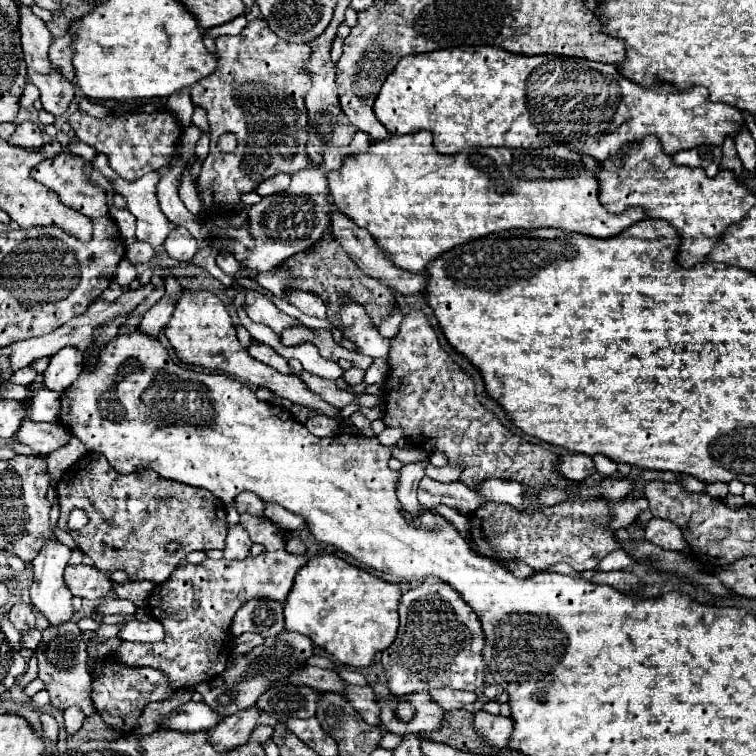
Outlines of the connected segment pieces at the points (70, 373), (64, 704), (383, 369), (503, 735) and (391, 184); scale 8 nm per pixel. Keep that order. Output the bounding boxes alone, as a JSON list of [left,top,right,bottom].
[[44,346,82,390],[36,622,94,716],[364,358,389,384],[474,710,514,748],[328,130,646,274]]

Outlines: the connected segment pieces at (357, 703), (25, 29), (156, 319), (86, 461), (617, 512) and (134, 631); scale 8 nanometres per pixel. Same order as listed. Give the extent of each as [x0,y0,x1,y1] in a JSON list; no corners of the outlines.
[[342,684,380,726],[20,6,76,116],[138,296,174,340],[56,452,224,584],[607,498,649,532],[118,620,166,642]]

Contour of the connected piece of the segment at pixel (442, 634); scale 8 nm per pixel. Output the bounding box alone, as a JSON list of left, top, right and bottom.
[382,578,484,696]

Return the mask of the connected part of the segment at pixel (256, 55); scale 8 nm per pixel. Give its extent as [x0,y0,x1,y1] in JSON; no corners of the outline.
[192,20,312,220]

